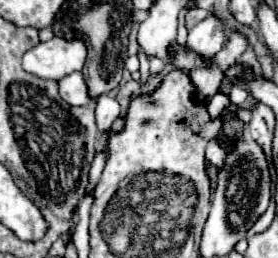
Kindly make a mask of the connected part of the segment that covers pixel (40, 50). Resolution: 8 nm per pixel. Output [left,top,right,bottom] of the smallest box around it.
[23,37,87,79]

